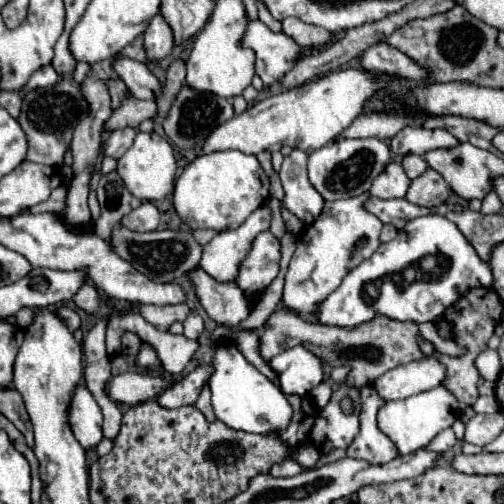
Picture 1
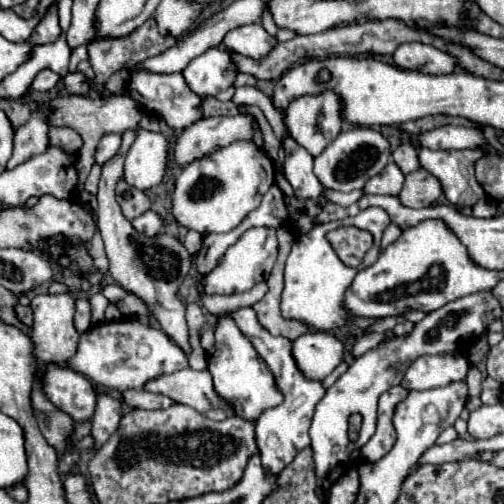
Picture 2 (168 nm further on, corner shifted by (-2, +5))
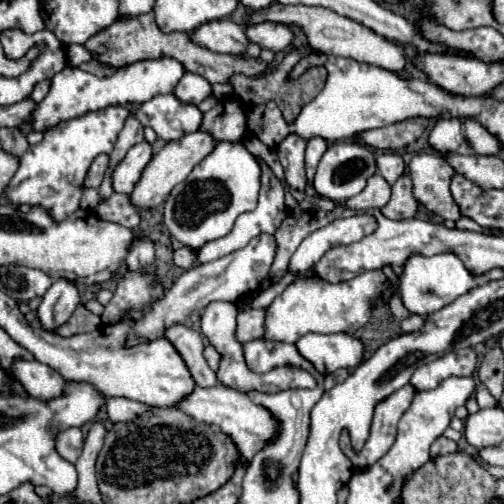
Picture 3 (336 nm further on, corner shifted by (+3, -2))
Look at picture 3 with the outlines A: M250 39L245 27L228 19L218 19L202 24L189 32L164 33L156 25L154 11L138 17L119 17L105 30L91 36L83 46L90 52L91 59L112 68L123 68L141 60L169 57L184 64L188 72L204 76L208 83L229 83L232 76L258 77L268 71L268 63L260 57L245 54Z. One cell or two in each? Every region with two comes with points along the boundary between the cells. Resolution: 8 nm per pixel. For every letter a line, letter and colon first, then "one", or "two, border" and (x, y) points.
A: two, border (191, 33), (189, 37), (193, 42), (217, 53), (244, 53)

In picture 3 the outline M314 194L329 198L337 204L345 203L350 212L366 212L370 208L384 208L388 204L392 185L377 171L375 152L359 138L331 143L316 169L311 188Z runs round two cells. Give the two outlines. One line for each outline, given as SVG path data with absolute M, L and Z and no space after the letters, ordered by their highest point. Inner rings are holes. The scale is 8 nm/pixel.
M359 138L347 139L331 143L328 146L328 149L320 159L310 186L312 188L314 185L314 190L312 191L314 194L329 198L339 204L362 192L370 177L376 173L378 171L374 150L364 144Z
M380 173L370 177L362 192L345 201L345 207L350 212L366 212L370 208L384 208L388 204L392 192L392 185Z

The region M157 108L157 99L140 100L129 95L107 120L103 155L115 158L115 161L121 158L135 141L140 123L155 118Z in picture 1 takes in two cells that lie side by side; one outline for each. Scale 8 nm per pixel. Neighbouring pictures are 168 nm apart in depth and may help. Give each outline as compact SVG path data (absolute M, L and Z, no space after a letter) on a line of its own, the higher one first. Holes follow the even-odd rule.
M129 95L119 108L113 110L113 114L106 123L106 132L127 126L138 129L143 120L157 116L157 108L157 99L140 100Z
M127 126L107 132L102 145L103 155L115 158L115 161L121 158L131 148L137 131L138 129Z

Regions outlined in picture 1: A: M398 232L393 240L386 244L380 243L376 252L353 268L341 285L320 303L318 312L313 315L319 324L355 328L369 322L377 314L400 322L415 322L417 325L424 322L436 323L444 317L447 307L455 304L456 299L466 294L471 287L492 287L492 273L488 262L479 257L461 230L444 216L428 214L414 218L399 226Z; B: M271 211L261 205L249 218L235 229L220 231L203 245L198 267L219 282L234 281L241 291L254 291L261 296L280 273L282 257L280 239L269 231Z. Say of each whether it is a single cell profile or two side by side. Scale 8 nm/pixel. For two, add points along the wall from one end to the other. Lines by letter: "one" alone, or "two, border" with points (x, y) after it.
A: one
B: two, border (268, 230), (262, 231), (253, 240), (250, 249), (238, 268), (238, 274), (234, 281)

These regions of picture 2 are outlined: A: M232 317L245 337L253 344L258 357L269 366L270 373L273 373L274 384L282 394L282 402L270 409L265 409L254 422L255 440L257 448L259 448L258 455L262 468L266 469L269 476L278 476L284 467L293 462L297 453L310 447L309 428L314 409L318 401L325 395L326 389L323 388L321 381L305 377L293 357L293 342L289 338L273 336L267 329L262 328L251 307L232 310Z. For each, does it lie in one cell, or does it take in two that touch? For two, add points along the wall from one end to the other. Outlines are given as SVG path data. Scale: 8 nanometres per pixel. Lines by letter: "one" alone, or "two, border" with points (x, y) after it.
A: one

